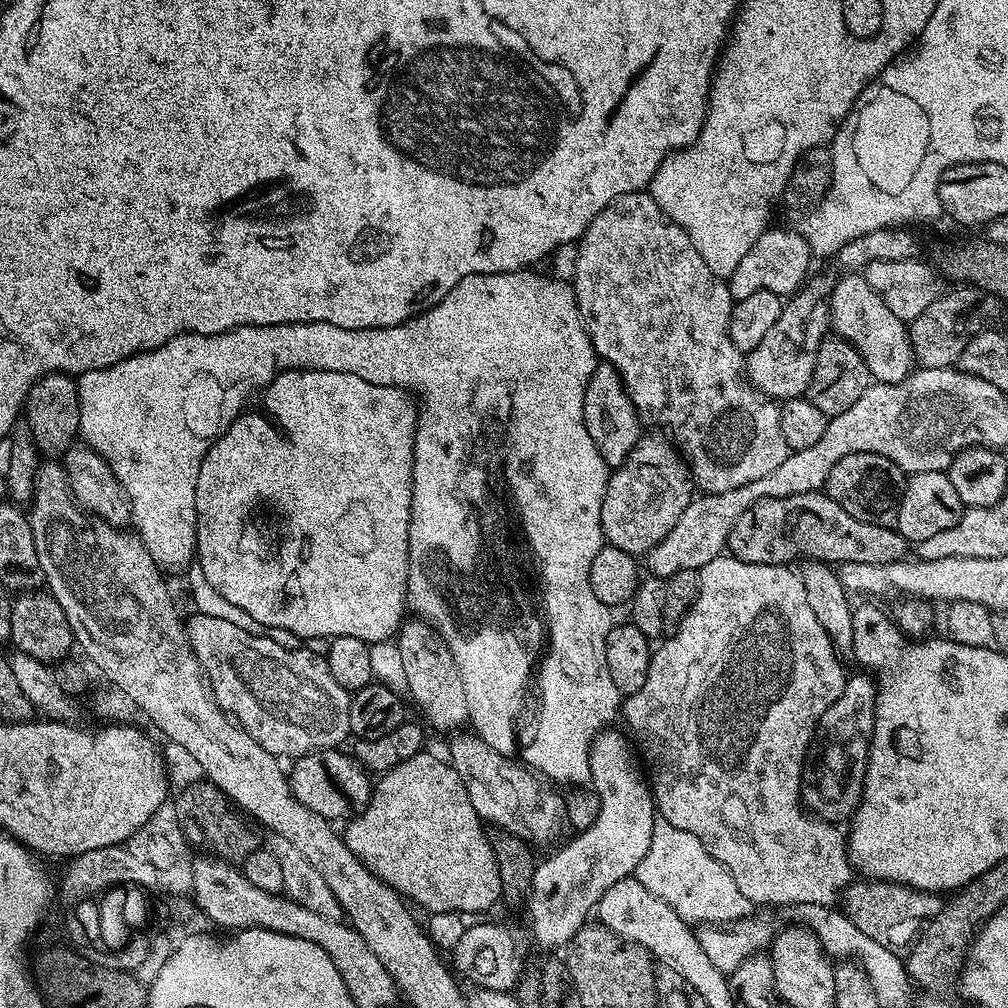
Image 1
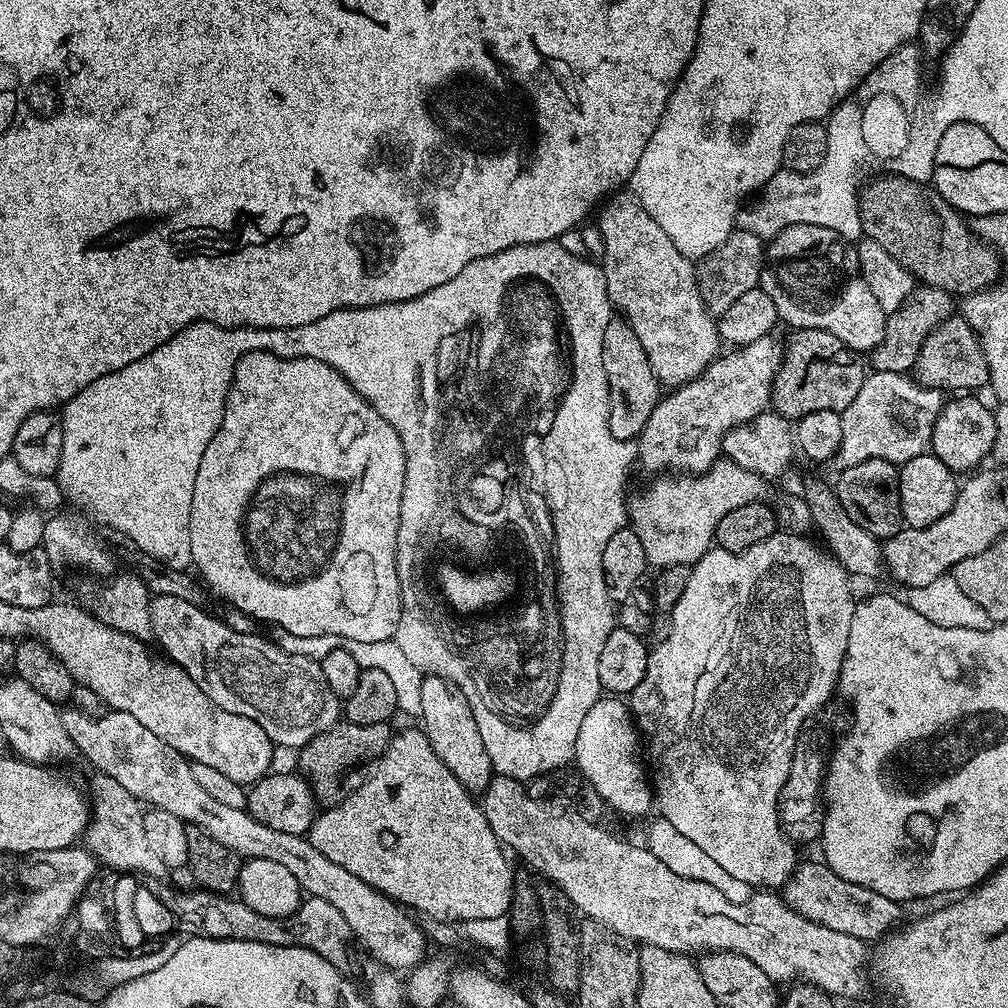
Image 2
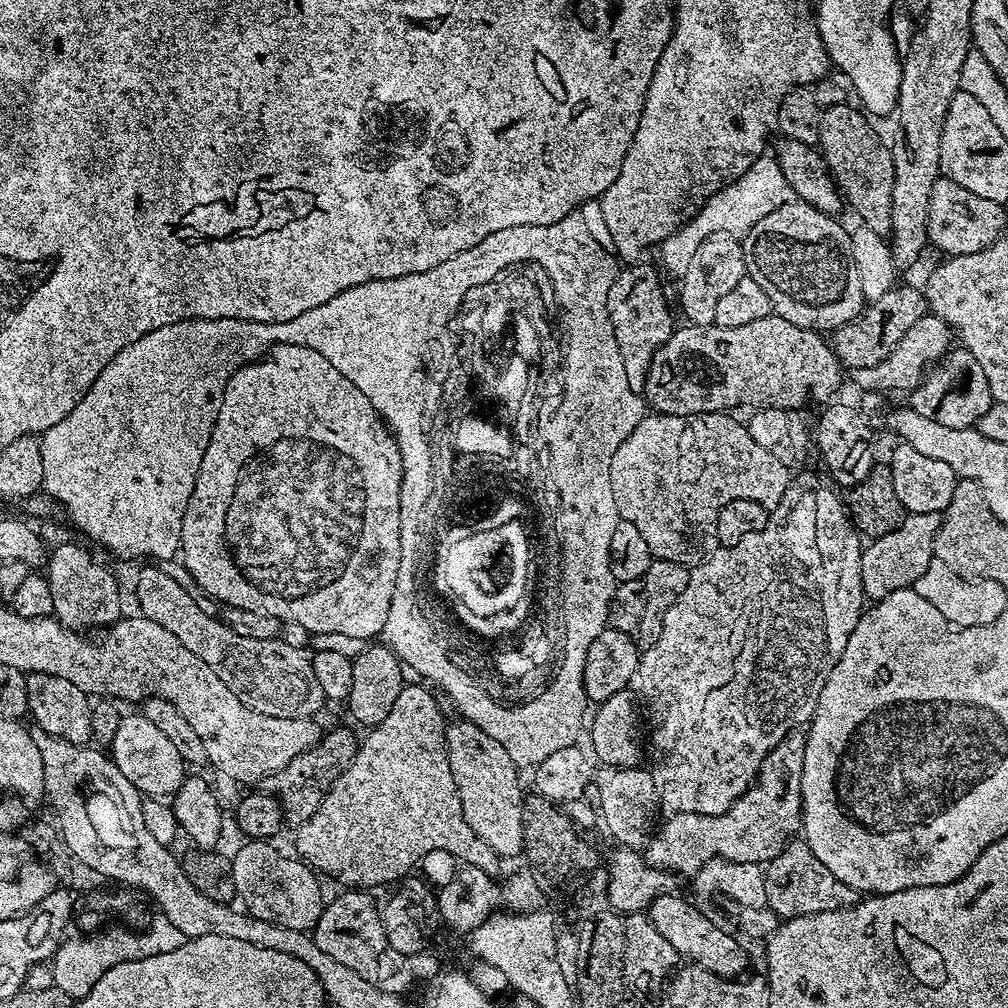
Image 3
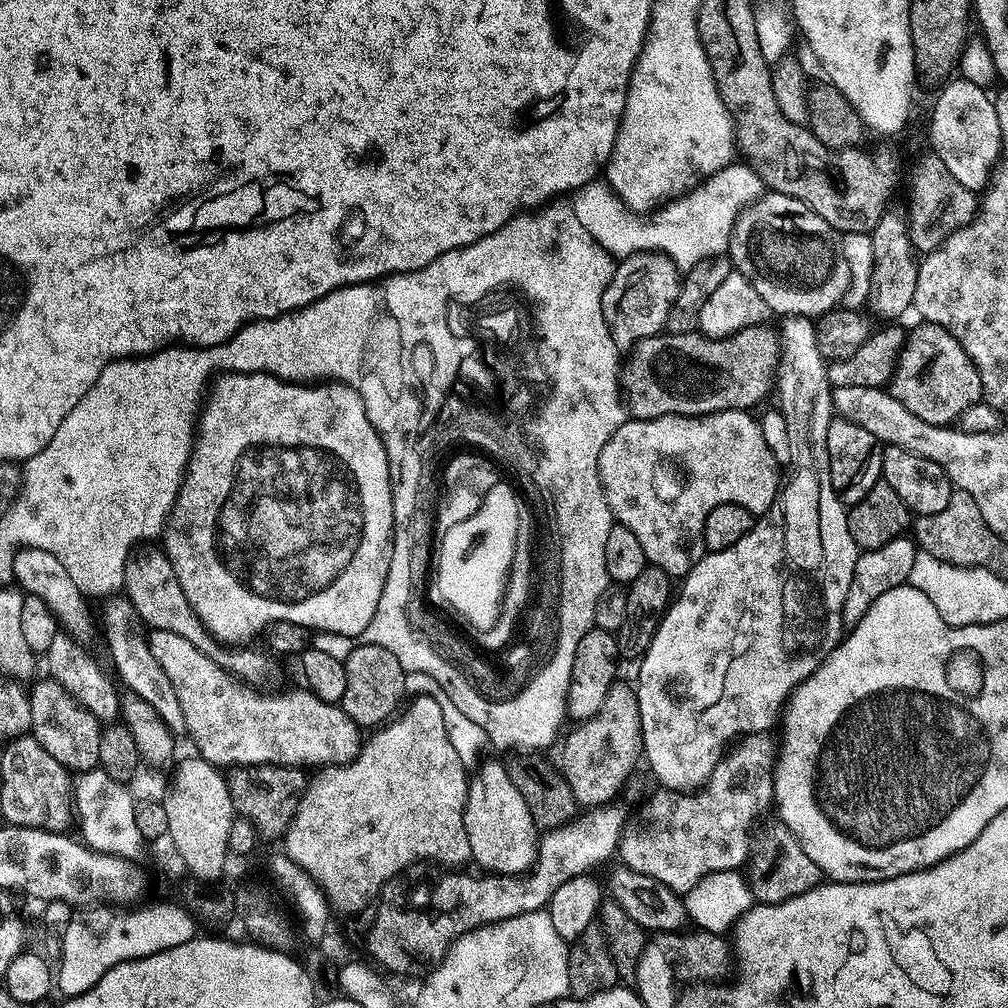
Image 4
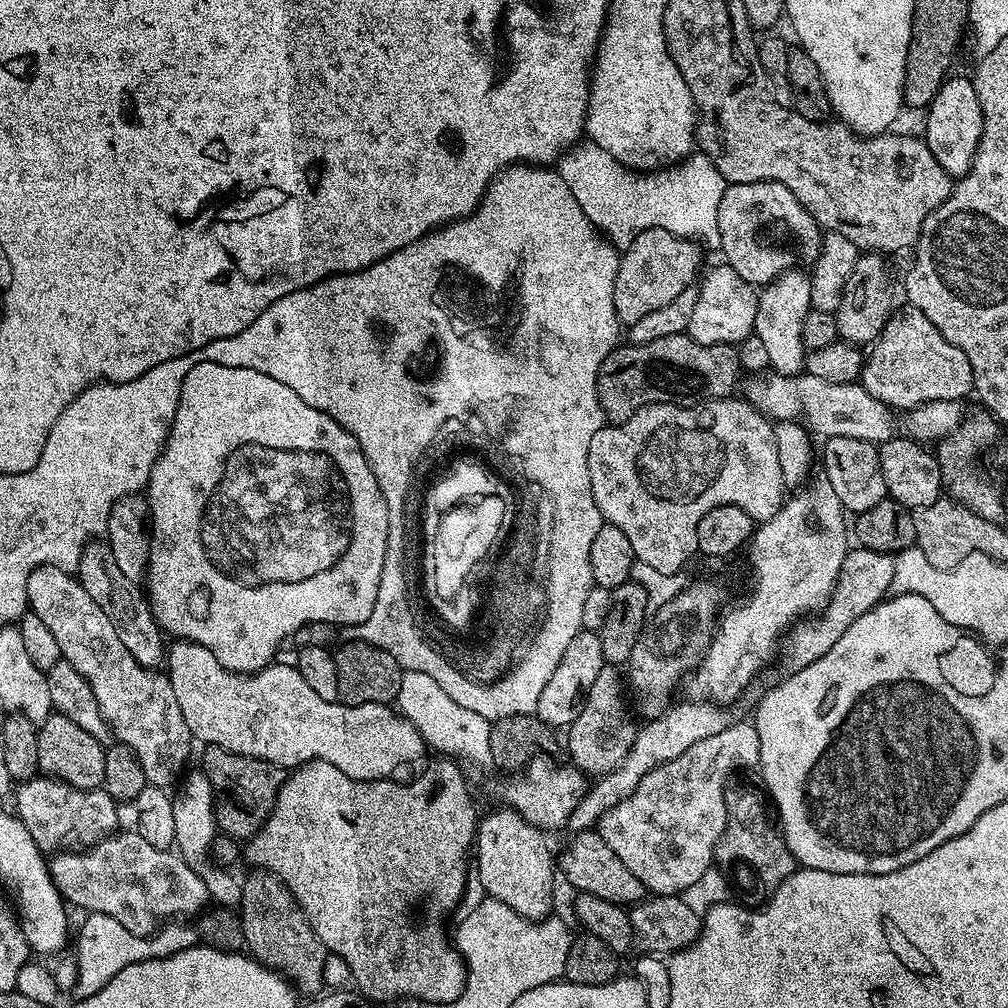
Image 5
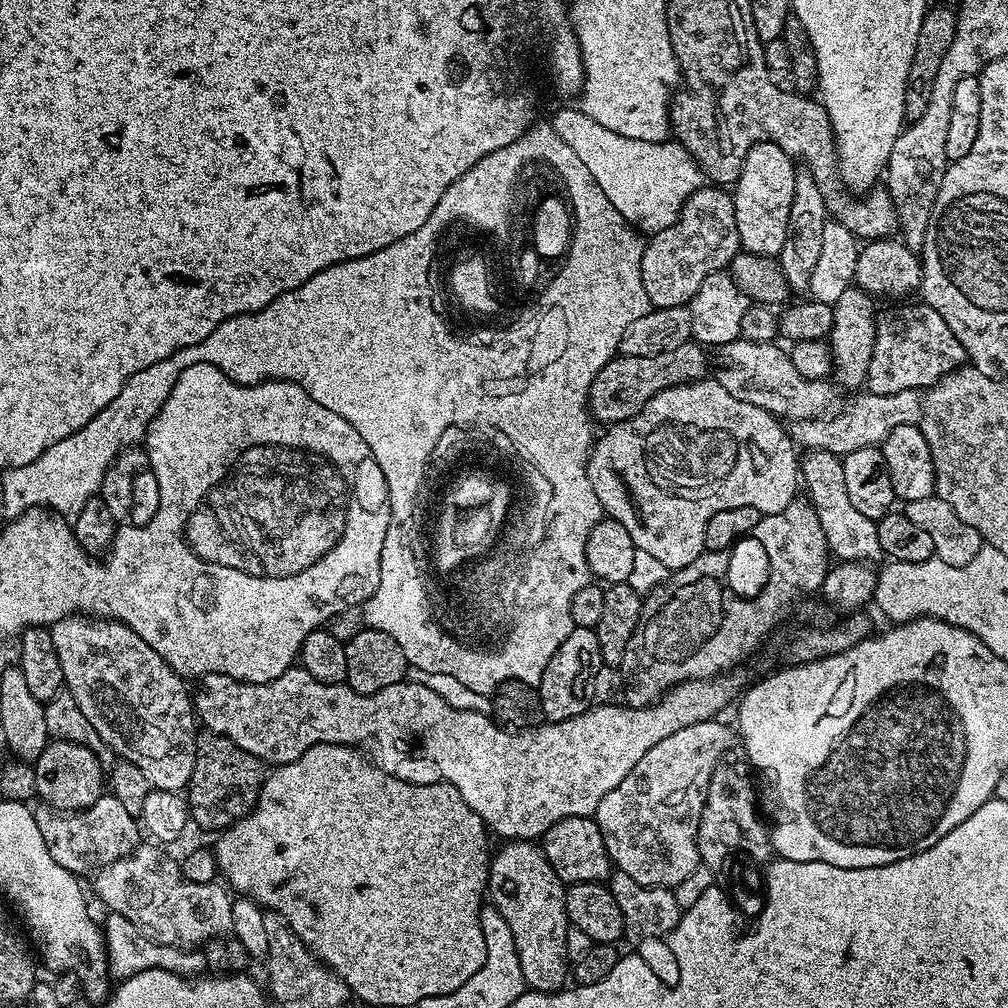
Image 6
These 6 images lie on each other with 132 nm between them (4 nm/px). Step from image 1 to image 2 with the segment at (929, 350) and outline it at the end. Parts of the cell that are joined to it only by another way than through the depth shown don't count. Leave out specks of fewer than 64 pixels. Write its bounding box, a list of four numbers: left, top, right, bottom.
[870,286,954,373]

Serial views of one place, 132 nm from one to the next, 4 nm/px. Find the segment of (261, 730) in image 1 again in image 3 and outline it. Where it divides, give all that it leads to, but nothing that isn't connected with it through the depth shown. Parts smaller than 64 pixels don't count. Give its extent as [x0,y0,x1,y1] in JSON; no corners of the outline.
[136,568,326,720]

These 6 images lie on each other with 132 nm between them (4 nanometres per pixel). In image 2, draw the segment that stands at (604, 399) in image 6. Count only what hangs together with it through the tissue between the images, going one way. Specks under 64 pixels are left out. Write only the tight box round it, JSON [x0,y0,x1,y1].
[771,328,866,422]

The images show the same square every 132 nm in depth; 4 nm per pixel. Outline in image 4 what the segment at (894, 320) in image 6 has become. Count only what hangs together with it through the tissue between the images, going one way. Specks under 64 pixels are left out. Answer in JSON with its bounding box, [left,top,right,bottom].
[890,322,984,426]

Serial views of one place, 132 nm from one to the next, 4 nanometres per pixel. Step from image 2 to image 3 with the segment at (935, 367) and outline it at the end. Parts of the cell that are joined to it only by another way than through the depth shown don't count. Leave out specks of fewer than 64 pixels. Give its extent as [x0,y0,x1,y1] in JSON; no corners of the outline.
[851,315,954,394]

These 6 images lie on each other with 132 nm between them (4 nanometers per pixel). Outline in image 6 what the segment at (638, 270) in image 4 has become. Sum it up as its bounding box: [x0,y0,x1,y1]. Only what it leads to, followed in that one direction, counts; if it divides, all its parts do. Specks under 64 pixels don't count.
[640,186,733,308]

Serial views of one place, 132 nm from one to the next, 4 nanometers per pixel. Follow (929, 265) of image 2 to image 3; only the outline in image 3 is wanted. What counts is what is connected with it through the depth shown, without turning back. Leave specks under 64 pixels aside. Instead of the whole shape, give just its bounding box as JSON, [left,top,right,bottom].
[818,104,894,237]

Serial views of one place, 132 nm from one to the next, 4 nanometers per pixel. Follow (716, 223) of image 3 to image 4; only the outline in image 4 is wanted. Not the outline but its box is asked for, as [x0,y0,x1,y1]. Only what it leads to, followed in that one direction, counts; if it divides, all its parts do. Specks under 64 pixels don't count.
[576,162,765,273]

